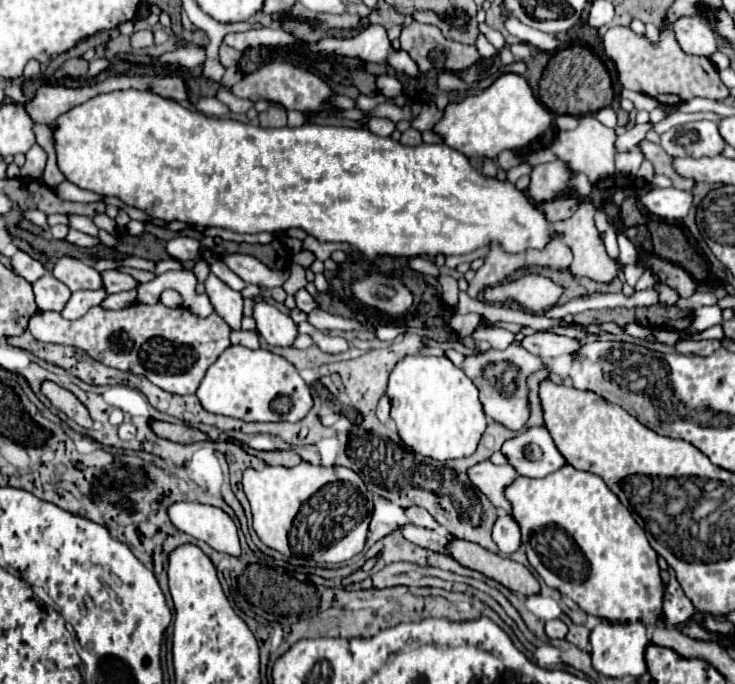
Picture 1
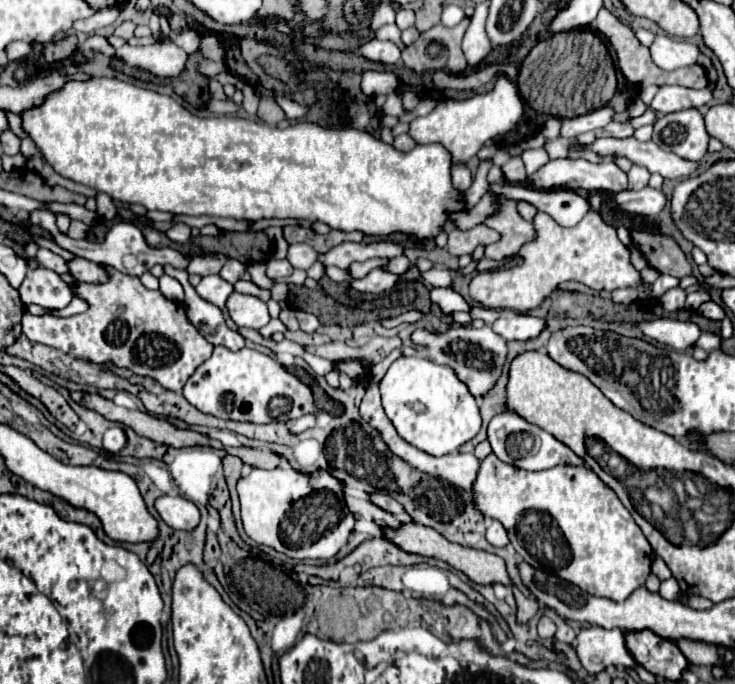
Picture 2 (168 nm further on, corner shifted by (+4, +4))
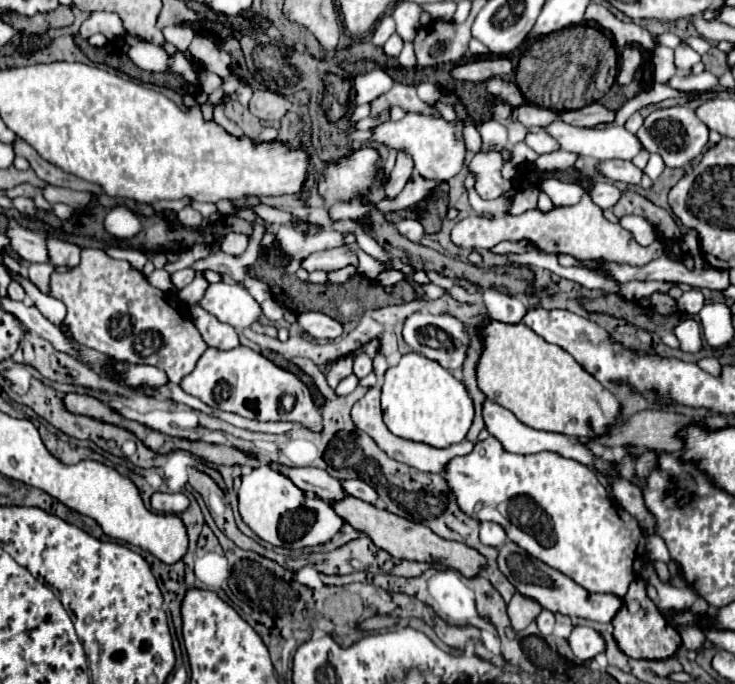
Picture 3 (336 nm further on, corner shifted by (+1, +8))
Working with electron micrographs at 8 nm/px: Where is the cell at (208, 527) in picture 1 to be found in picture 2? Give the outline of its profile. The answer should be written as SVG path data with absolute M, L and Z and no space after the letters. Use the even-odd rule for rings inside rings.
M160 496L154 504L162 520L174 530L192 530L200 522L200 512L194 502L182 496Z

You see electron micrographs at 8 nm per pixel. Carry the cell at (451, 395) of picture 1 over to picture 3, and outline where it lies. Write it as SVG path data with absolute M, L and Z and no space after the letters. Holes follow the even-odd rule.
M417 352L405 354L397 366L387 368L381 408L383 420L395 436L423 442L433 448L447 448L465 440L475 418L475 406L467 388L439 362Z

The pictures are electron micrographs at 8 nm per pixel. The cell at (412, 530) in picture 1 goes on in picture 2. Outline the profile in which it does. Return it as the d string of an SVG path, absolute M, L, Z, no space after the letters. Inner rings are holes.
M346 490L346 492L344 492L344 502L346 502L348 510L354 512L356 518L372 520L372 522L376 522L378 526L392 526L392 528L400 526L400 522L398 522L394 516L390 516L388 512L376 508L376 506L374 506L364 494L360 494L360 492L350 492L350 490Z

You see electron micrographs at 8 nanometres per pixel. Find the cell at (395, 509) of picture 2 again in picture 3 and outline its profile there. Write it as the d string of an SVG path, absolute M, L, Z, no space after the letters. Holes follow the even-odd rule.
M345 480L343 482L343 490L349 494L349 496L355 496L355 498L361 498L369 504L377 504L379 500L379 494L375 492L375 488L371 488L367 482L363 480Z

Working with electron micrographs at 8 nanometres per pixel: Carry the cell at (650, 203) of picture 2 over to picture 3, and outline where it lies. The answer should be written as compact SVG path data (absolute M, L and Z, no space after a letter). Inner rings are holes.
M597 182L591 190L589 190L593 202L601 208L613 208L619 198L623 196L623 190L617 188L615 184L609 184L609 182Z

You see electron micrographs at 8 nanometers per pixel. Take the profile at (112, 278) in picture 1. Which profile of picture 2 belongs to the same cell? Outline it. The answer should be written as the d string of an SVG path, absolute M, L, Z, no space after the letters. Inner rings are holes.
M72 258L66 264L68 264L70 274L80 282L98 284L100 280L108 280L106 270L102 270L96 262L90 262L90 260L84 260L84 258Z

